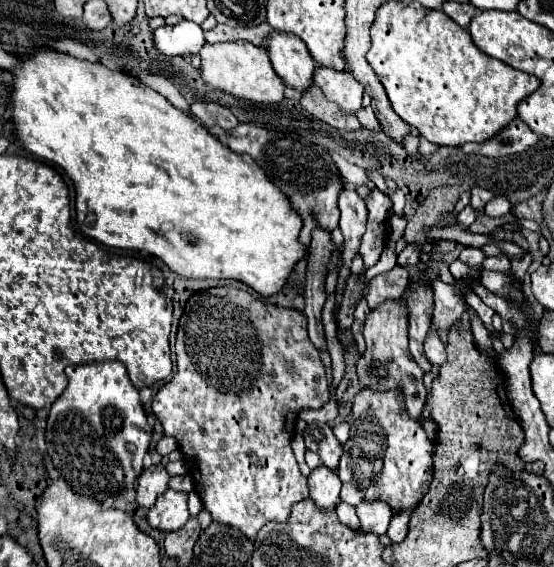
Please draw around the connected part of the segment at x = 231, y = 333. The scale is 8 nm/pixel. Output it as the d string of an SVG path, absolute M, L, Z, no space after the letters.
M214 287L208 291L196 293L188 299L184 313L180 317L180 327L178 327L178 335L176 335L176 373L172 375L172 379L168 383L164 383L158 389L158 393L152 399L152 409L154 409L154 415L160 419L160 423L164 425L164 433L170 437L176 437L178 447L180 447L184 459L188 461L186 463L188 473L194 477L194 487L196 487L204 507L214 517L214 521L232 525L232 527L240 529L248 539L254 539L262 525L266 525L268 521L286 521L290 515L290 507L308 497L308 483L306 483L306 477L298 469L298 463L290 449L290 439L294 433L294 421L296 421L298 413L304 407L320 409L328 401L328 397L330 397L330 393L328 393L326 371L320 361L318 349L308 339L306 317L300 311L262 303L260 299L256 299L254 295L250 295L248 291L242 291L242 289Z

